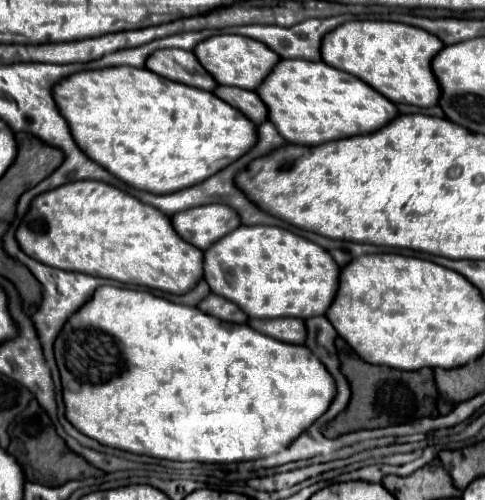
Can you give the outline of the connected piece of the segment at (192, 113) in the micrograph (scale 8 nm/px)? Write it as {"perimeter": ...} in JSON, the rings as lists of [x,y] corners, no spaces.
{"perimeter":[[[106,67],[102,71],[82,71],[78,75],[68,77],[66,81],[60,81],[60,85],[56,85],[56,89],[54,89],[54,99],[56,99],[56,105],[58,105],[60,113],[66,117],[76,143],[80,145],[80,149],[88,157],[92,157],[92,161],[98,161],[98,165],[106,167],[112,175],[116,175],[124,183],[128,183],[136,189],[146,189],[150,193],[174,193],[174,189],[186,189],[190,185],[198,185],[198,181],[206,181],[206,177],[212,177],[214,173],[218,173],[218,169],[224,169],[226,165],[230,165],[230,161],[236,161],[238,157],[246,155],[248,149],[254,147],[254,141],[258,141],[258,137],[254,133],[256,125],[252,121],[246,121],[246,117],[242,117],[242,113],[238,113],[238,109],[234,109],[232,105],[226,105],[220,97],[214,97],[214,93],[202,91],[202,89],[196,89],[196,87],[190,87],[190,85],[184,85],[184,83],[176,83],[176,81],[170,81],[170,79],[164,79],[156,73],[152,73],[150,69]]]}

